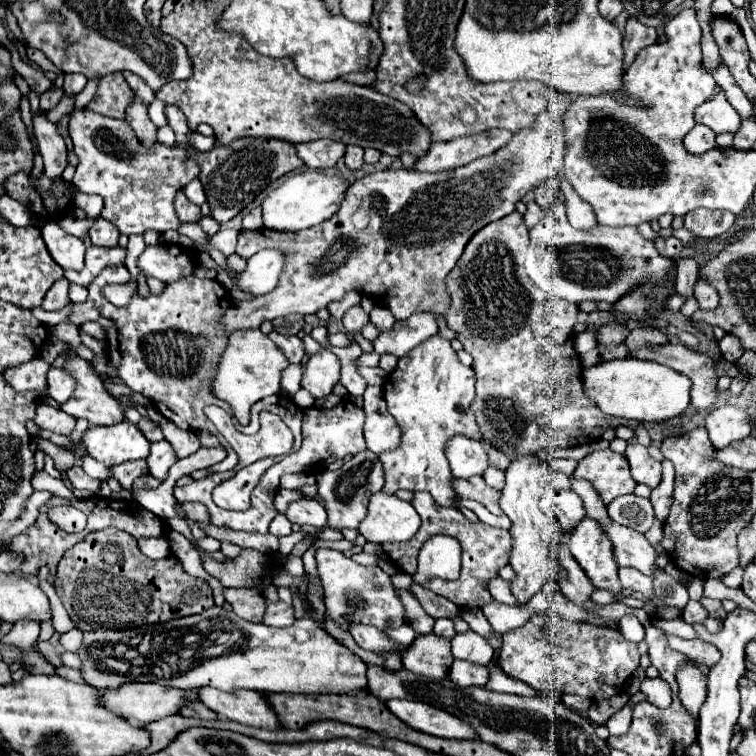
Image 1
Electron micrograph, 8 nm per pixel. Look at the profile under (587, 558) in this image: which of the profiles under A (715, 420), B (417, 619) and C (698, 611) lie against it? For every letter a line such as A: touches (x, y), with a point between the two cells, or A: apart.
A: apart
B: apart
C: apart

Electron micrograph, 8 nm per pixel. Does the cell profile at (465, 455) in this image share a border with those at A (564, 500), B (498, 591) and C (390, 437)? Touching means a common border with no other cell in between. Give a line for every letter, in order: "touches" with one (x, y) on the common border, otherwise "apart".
A: apart
B: apart
C: apart

